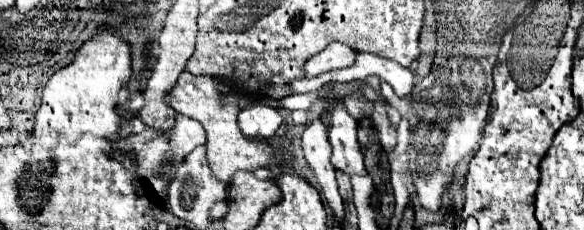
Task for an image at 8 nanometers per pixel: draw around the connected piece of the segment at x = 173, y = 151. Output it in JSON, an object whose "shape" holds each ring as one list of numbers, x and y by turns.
{"shape":[[177,114,175,116,175,130,173,134,167,134,167,138,163,136,155,136,155,130,145,128,141,133,130,136,127,139,121,139,113,145,115,152,127,152,137,156,137,172,141,178,145,180,153,180,157,178,159,166,163,166,163,162,181,162,195,146,205,144,205,130,203,126,199,126,199,122]]}

